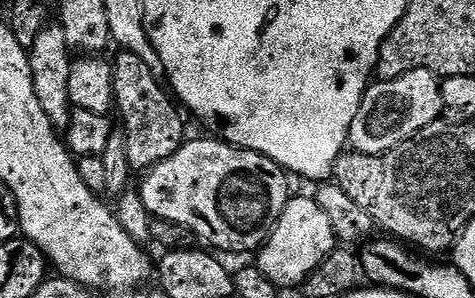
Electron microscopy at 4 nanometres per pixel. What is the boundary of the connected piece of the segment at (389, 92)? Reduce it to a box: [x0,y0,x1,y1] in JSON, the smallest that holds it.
[348,68,442,156]

